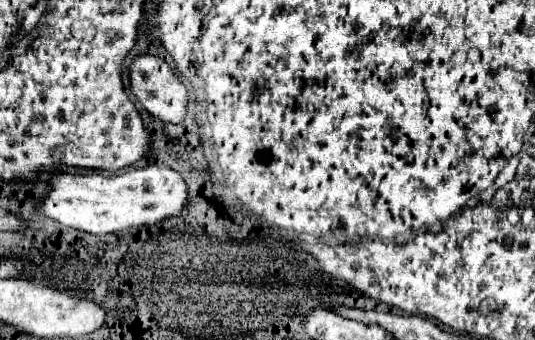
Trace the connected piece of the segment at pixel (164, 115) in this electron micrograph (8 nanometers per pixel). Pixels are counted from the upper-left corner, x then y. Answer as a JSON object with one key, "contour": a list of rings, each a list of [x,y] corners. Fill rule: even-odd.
{"contour":[[[140,56],[134,58],[130,64],[130,90],[136,96],[136,100],[154,116],[164,122],[178,124],[184,120],[186,114],[186,100],[188,92],[184,82],[170,70],[168,62],[158,56]]]}

